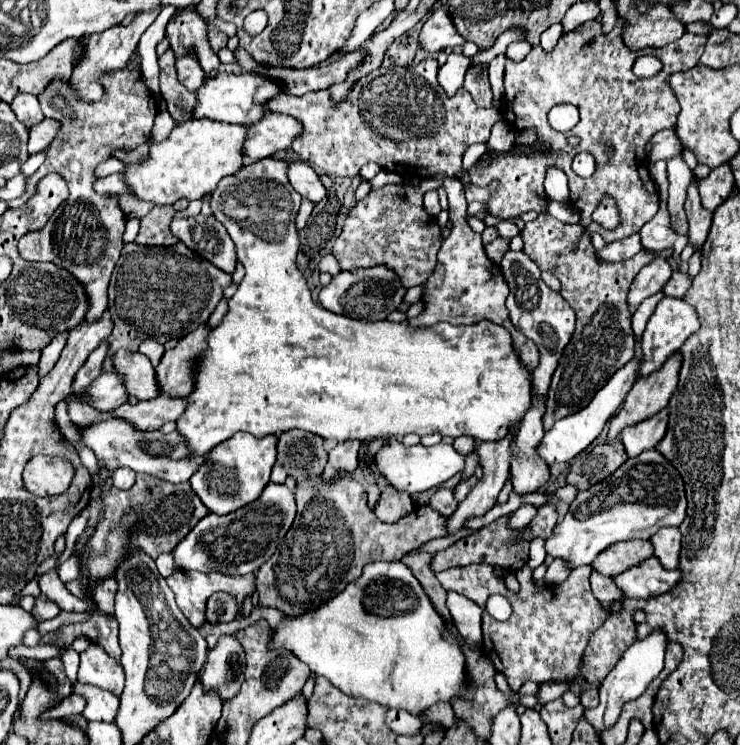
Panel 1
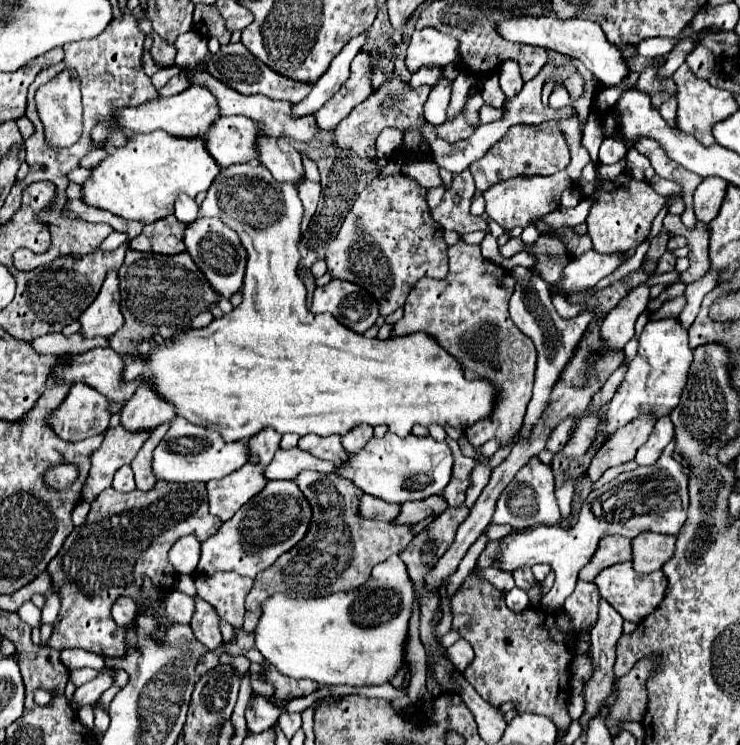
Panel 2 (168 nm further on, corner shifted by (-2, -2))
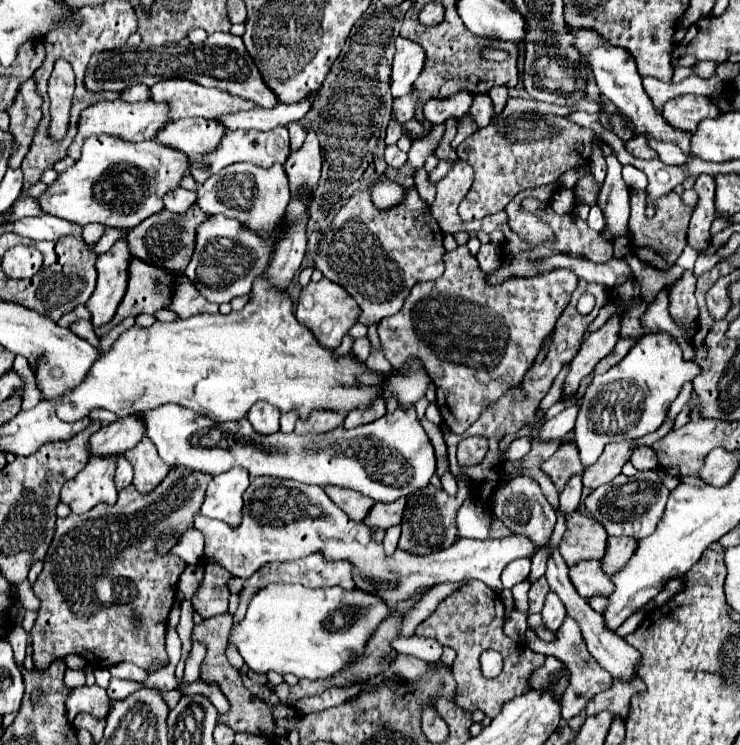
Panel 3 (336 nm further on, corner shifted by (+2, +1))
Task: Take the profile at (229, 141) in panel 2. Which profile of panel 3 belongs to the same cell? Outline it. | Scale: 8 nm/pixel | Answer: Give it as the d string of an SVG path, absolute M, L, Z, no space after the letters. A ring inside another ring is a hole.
M181 119L169 123L165 129L159 131L157 141L175 149L181 149L189 157L211 153L221 143L221 137L225 135L225 125L221 125L217 119Z

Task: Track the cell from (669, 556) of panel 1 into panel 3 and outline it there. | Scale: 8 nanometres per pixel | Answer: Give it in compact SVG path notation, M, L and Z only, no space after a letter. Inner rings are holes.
M609 537L607 553L601 561L605 573L613 575L613 573L617 573L617 569L623 569L635 551L637 551L637 539L633 539L633 537Z

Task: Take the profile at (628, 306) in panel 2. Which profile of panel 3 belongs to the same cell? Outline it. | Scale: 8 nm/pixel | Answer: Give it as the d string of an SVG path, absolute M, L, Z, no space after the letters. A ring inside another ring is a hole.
M615 313L611 319L607 319L603 327L599 327L587 337L587 341L581 345L581 349L573 357L571 371L563 383L563 391L567 395L577 393L581 379L589 375L593 367L613 351L615 343L621 339L619 329L621 329L621 313Z

